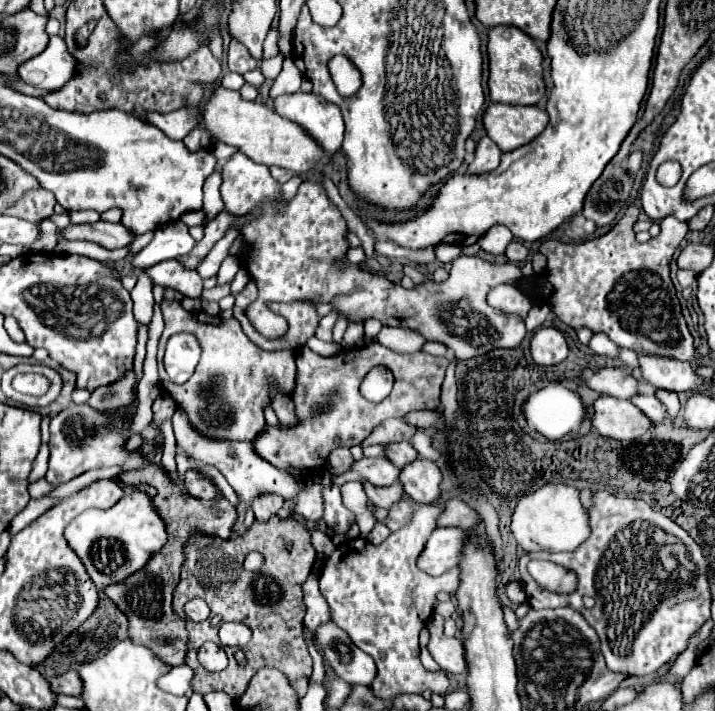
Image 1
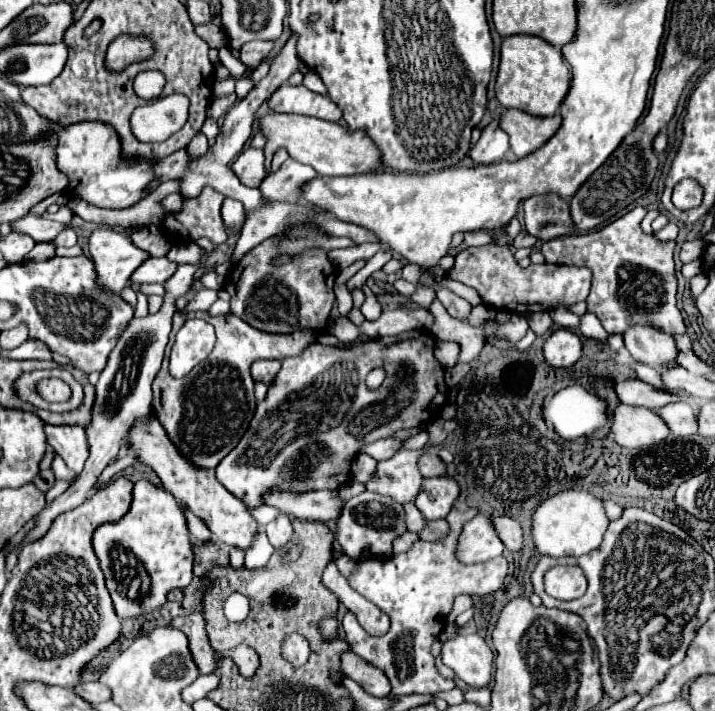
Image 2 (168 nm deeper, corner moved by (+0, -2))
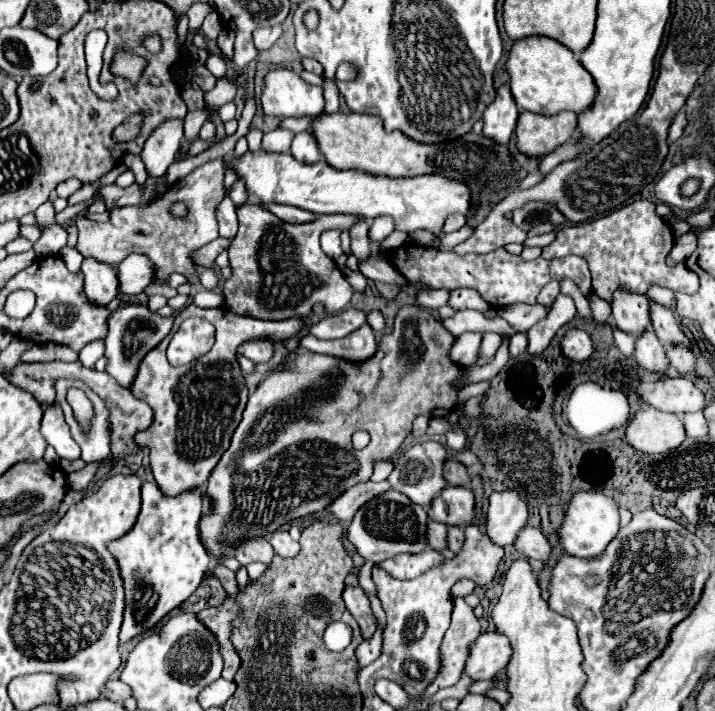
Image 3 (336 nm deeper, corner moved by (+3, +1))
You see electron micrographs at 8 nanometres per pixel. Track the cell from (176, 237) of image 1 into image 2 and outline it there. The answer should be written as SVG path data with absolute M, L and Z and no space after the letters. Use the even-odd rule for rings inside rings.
M101 226L91 234L89 252L91 260L95 262L99 284L115 294L119 294L121 288L127 286L131 272L135 272L135 268L139 268L143 260L151 258L147 256L147 252L133 246L133 242L125 234L109 226Z

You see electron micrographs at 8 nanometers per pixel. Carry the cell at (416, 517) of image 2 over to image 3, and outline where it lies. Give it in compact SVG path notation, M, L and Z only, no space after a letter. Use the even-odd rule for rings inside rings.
M430 523L428 525L428 543L430 543L430 549L434 551L446 551L448 549L448 527L442 525L442 523Z

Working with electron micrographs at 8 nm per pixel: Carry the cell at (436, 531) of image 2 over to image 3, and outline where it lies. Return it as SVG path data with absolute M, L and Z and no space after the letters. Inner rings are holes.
M450 527L448 529L448 543L450 543L450 551L458 553L460 547L464 545L464 529L462 527Z

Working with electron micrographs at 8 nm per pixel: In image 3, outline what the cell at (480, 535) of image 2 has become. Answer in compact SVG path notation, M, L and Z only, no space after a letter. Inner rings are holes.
M494 491L488 505L486 535L500 547L512 545L528 521L528 503L514 491Z

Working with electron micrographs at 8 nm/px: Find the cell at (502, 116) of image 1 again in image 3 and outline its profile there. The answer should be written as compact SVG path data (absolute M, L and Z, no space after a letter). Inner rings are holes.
M522 111L516 125L516 145L522 153L542 159L556 147L564 145L576 131L578 117L572 111L564 111L552 117Z

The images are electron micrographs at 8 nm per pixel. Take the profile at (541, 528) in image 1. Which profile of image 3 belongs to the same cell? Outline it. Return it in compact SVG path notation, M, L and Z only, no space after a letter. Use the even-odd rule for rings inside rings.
M576 493L566 507L566 517L560 527L560 545L568 555L598 557L620 529L618 503L602 493Z

